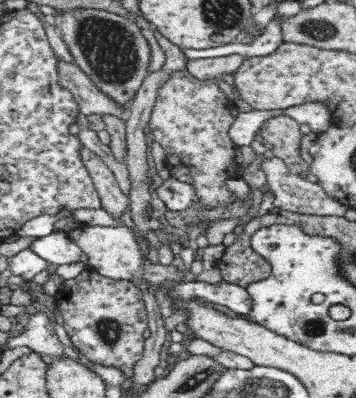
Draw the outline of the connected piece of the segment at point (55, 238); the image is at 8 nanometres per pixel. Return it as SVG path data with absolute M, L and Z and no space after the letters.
M54 232L44 237L32 239L28 249L53 266L75 263L79 259L88 263L87 256L65 232Z

